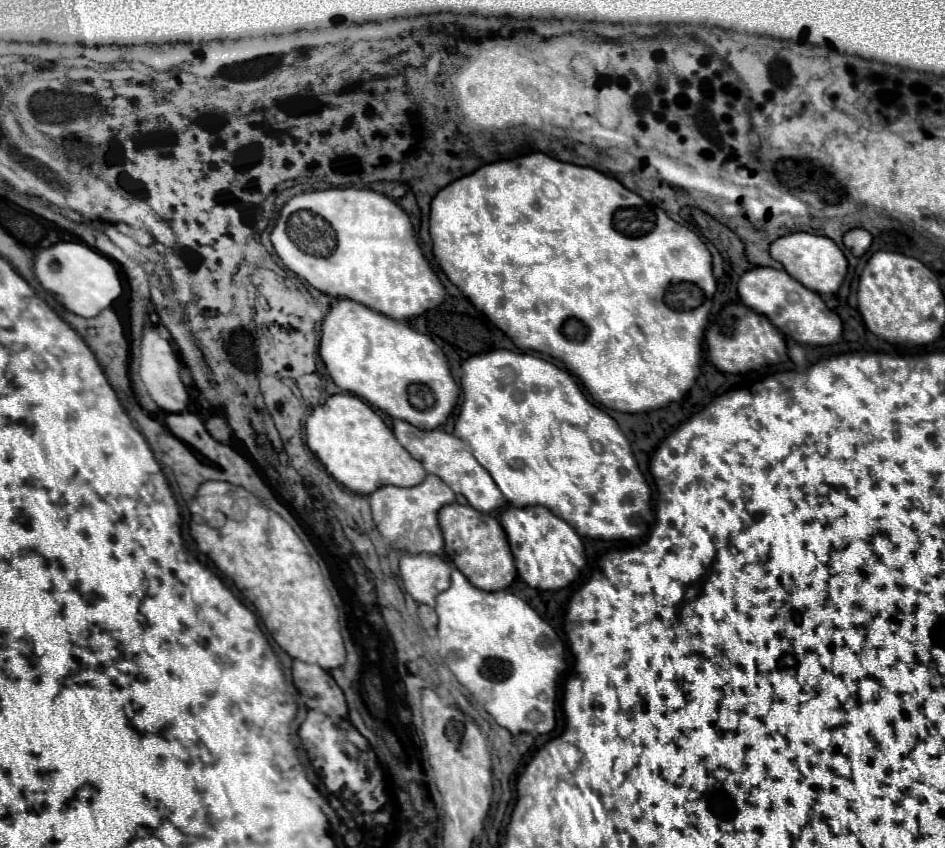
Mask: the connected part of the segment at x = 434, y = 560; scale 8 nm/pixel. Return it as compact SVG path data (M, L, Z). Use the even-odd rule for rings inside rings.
M401 556L399 568L405 592L419 604L435 606L435 596L449 588L451 568L439 556Z

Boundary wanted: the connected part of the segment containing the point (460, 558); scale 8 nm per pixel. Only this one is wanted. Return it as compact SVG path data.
M447 504L439 510L439 526L445 538L447 558L465 574L473 586L493 592L507 588L515 580L515 562L505 530L493 516L481 514L471 506Z

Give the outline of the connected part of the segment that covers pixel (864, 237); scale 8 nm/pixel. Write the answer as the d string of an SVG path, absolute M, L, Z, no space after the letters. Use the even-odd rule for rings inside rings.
M855 228L855 230L849 230L845 236L843 236L843 244L851 250L853 256L863 256L867 252L867 248L871 246L871 234L867 230L861 230L861 228Z

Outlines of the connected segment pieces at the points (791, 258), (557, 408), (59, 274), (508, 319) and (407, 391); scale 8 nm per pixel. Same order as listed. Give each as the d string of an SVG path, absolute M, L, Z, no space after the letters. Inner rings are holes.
M795 232L795 234L787 234L777 238L771 248L769 254L773 260L781 262L785 266L785 270L799 280L801 284L805 284L809 290L817 292L817 294L835 294L847 274L847 258L845 254L839 250L839 246L827 238L827 236L817 236L817 234L807 234L807 232Z
M493 350L463 362L463 406L455 422L455 436L469 444L477 462L491 474L513 506L547 506L569 522L579 536L599 540L633 540L649 532L651 490L633 458L627 438L615 420L591 404L571 374L553 362L525 352Z
M59 242L41 250L35 256L33 270L45 290L57 294L69 312L83 318L97 316L121 294L121 282L115 264L101 252L81 242Z
M533 152L515 160L485 164L473 174L463 176L451 182L447 188L439 190L431 202L429 224L431 224L429 232L433 240L433 254L441 270L473 302L473 306L479 312L483 312L499 330L503 330L517 348L535 350L555 360L561 360L565 368L579 378L579 382L593 396L595 402L627 414L649 412L681 400L695 384L700 372L701 342L709 322L707 318L713 306L713 294L717 290L711 268L711 254L693 230L677 224L661 208L649 204L639 194L627 190L615 178L609 178L593 168L565 164L541 152Z
M347 298L333 302L321 324L319 356L341 390L415 428L439 428L457 402L459 388L443 350L407 322L397 322L359 302Z

